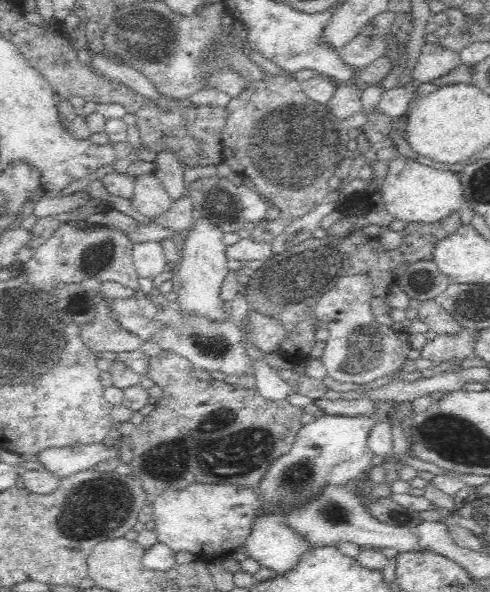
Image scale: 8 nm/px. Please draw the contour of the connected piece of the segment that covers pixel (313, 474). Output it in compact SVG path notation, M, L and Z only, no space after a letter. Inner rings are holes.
M324 415L323 418L317 418L312 424L302 426L297 432L291 450L280 456L265 472L259 490L263 498L263 506L259 508L251 532L244 544L247 552L252 560L258 561L265 568L275 571L281 575L289 570L292 570L300 558L311 548L313 544L309 542L302 534L299 534L294 528L288 525L286 516L293 510L302 507L305 503L316 499L327 485L335 487L350 486L357 480L364 478L370 467L376 461L374 454L368 447L369 432L373 427L374 420L372 418L364 418L357 416L348 418L347 416L330 416Z

